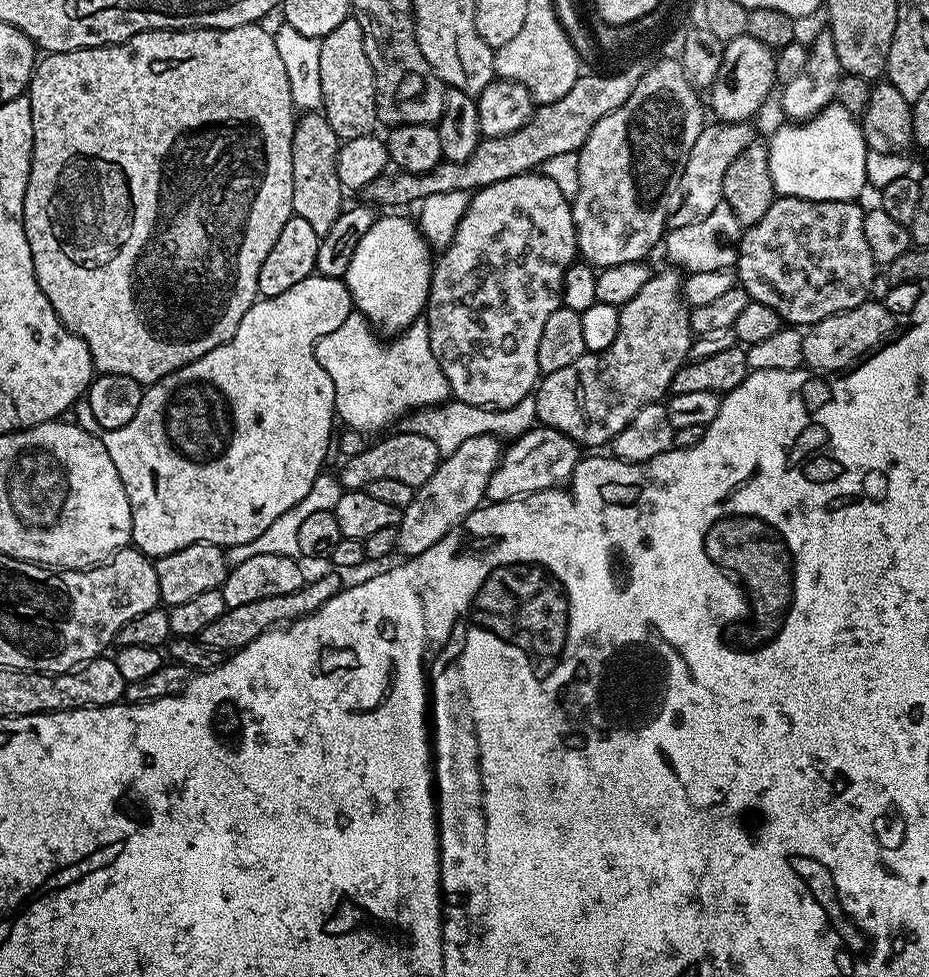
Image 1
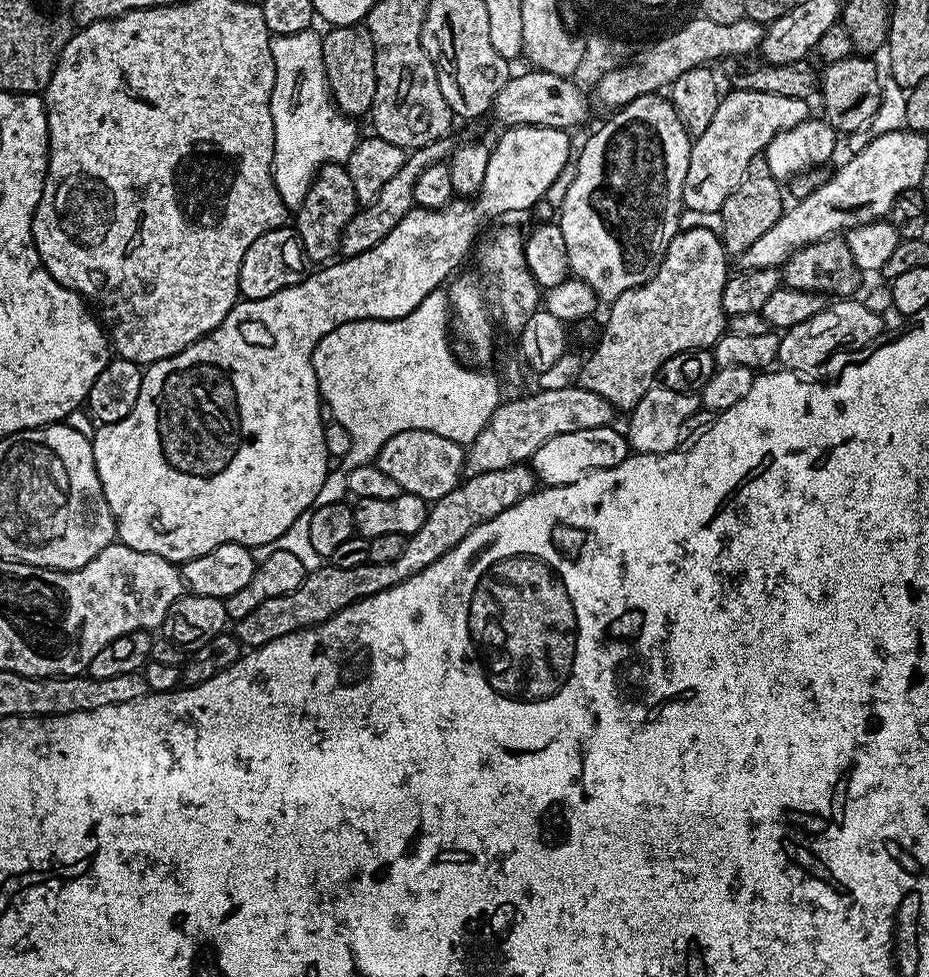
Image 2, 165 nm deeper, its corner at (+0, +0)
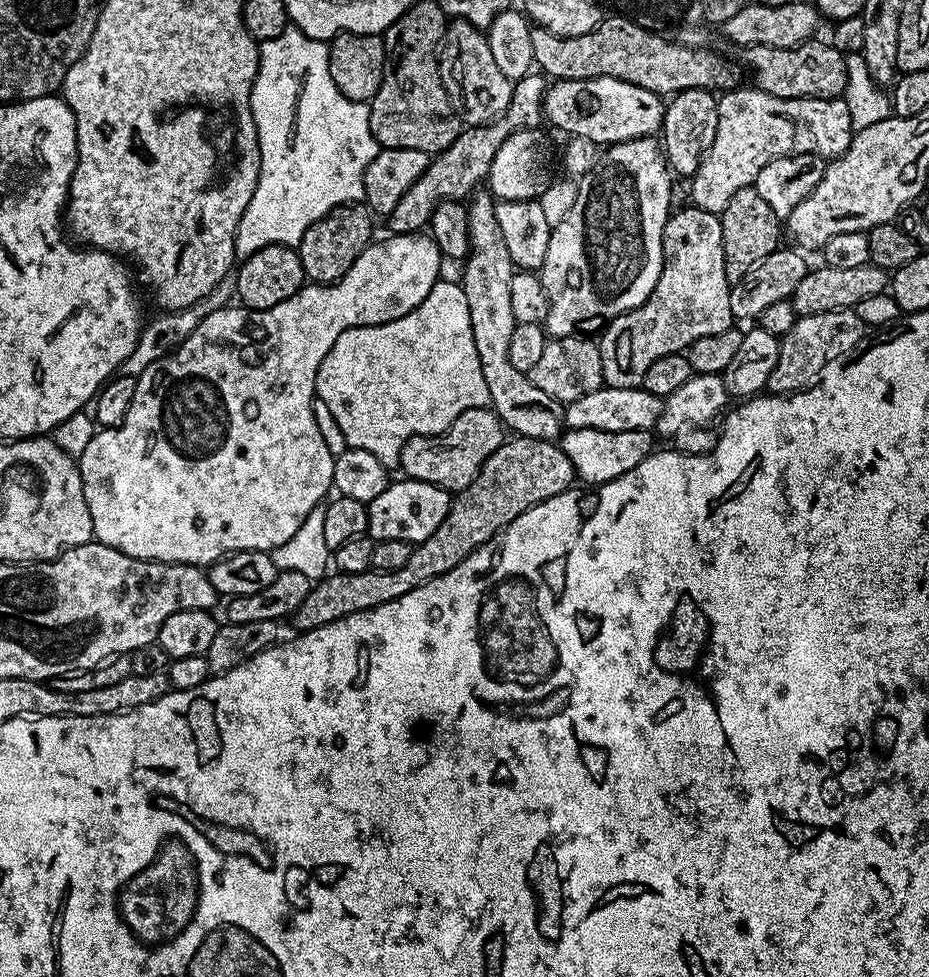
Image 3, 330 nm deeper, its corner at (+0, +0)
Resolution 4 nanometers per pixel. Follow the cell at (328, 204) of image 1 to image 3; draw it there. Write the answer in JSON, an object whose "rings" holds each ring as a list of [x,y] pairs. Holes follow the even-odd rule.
{"rings":[[[361,202],[338,206],[334,210],[330,210],[330,214],[326,214],[318,222],[314,222],[314,226],[310,226],[310,230],[306,230],[306,234],[302,234],[298,245],[305,277],[313,284],[338,282],[342,278],[342,274],[346,274],[346,270],[350,270],[350,266],[354,266],[354,262],[362,254],[362,250],[366,250],[369,244],[373,243],[372,220],[374,221],[373,213],[369,211],[367,204]]]}

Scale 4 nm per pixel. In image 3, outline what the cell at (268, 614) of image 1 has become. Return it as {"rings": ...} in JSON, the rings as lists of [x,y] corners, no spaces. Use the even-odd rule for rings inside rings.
{"rings":[[[518,435],[505,439],[498,450],[486,458],[474,482],[453,495],[442,526],[413,547],[410,562],[406,562],[402,570],[329,574],[313,583],[310,594],[306,594],[302,606],[298,606],[290,618],[290,624],[301,633],[309,632],[318,626],[333,624],[335,620],[345,620],[350,614],[382,606],[382,602],[394,602],[394,598],[402,598],[402,594],[410,594],[410,590],[418,590],[418,586],[454,570],[458,562],[479,550],[490,538],[499,536],[505,526],[514,522],[518,514],[530,510],[530,506],[546,502],[546,498],[554,498],[554,494],[562,494],[573,487],[576,479],[574,466],[559,443]]]}

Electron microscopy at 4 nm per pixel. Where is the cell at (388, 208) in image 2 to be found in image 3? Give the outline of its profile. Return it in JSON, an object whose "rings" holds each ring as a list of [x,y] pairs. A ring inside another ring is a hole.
{"rings":[[[529,74],[512,85],[510,106],[499,118],[488,121],[487,124],[468,126],[449,148],[443,148],[429,159],[426,170],[406,194],[398,201],[398,206],[386,217],[388,232],[392,234],[416,234],[427,225],[436,205],[441,200],[459,200],[471,197],[487,181],[488,171],[494,162],[494,154],[520,128],[536,128],[542,120],[542,105],[546,91],[546,80],[543,75]]]}

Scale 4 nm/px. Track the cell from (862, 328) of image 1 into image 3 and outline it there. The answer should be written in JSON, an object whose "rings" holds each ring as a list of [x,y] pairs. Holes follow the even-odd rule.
{"rings":[[[847,308],[797,318],[787,334],[780,337],[778,362],[768,379],[767,391],[772,394],[804,391],[823,373],[830,361],[845,356],[865,336],[865,324],[860,321],[856,311]]]}

